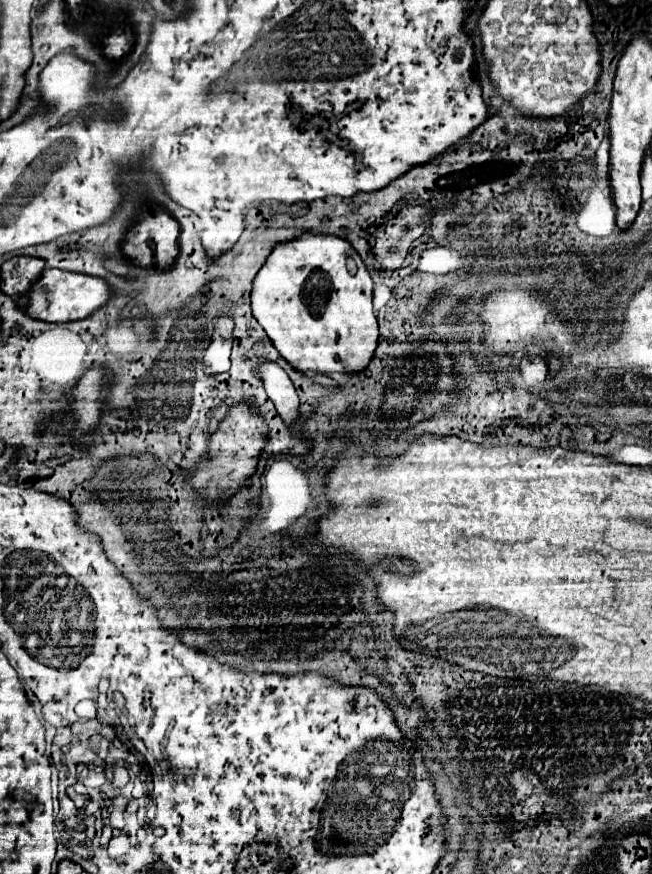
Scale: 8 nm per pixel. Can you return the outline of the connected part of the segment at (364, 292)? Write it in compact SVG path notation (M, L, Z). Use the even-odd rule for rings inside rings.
M303 233L295 241L279 243L255 277L251 307L253 317L261 323L279 355L301 373L359 373L369 367L375 355L379 329L373 311L373 281L361 257L345 239Z

